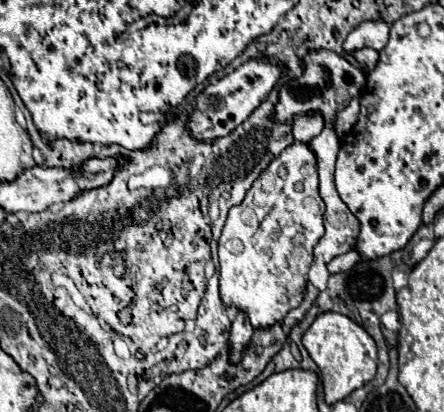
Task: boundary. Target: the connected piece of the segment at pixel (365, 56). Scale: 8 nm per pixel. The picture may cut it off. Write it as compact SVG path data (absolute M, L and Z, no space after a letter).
M370 47L356 49L356 51L352 51L352 55L354 55L354 59L356 59L360 65L364 65L364 67L376 65L376 59L378 59L378 53L376 53L374 49L370 49Z

